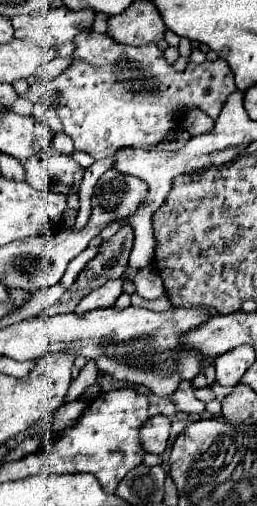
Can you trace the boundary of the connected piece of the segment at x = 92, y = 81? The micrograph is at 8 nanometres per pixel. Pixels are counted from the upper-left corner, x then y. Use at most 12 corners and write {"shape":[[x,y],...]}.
{"shape":[[94,30],[46,84],[74,148],[154,150],[188,106],[238,90],[222,58],[182,72]]}

